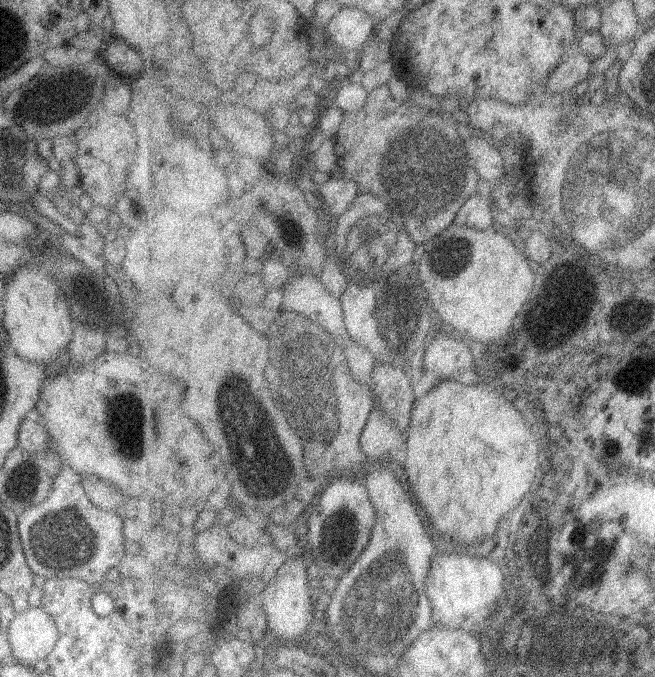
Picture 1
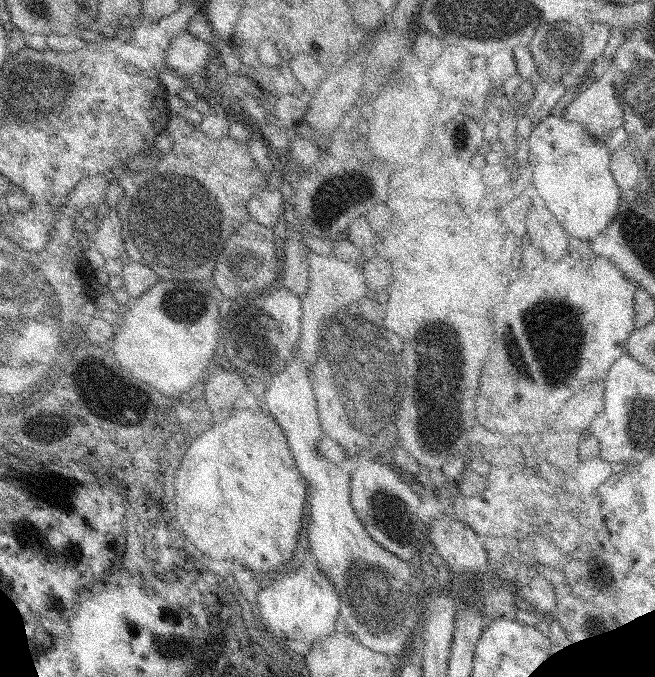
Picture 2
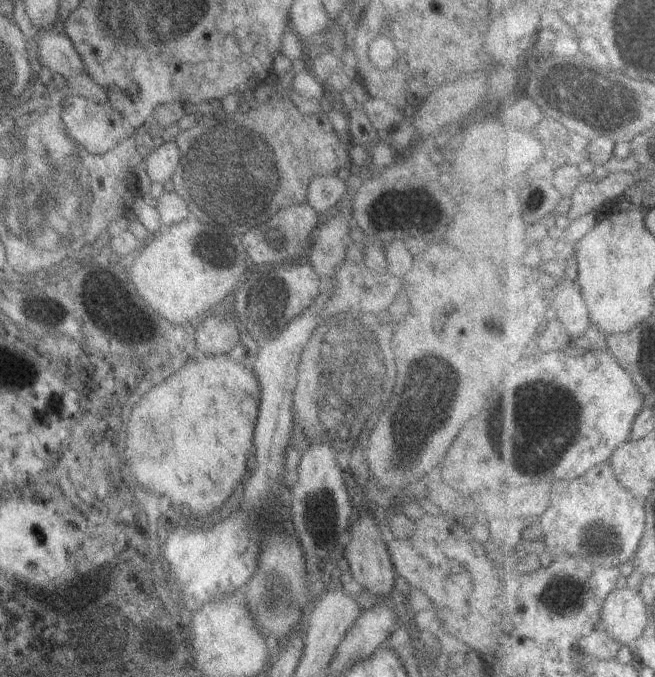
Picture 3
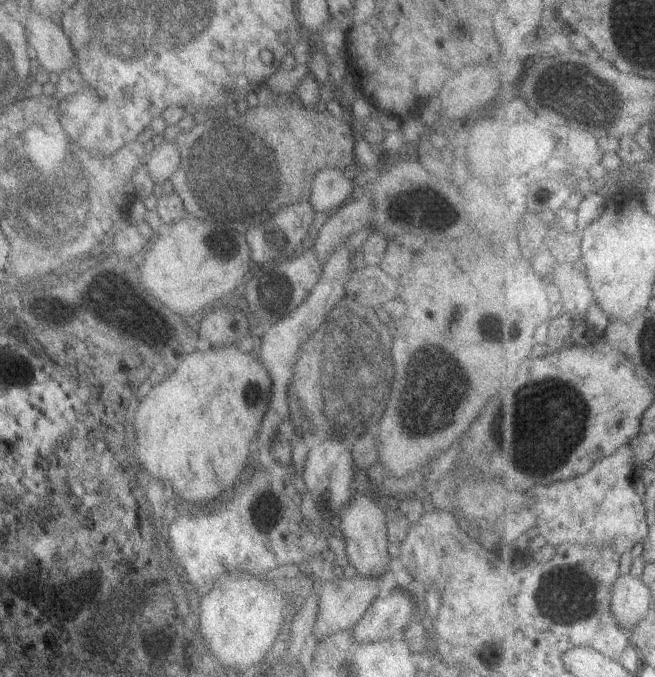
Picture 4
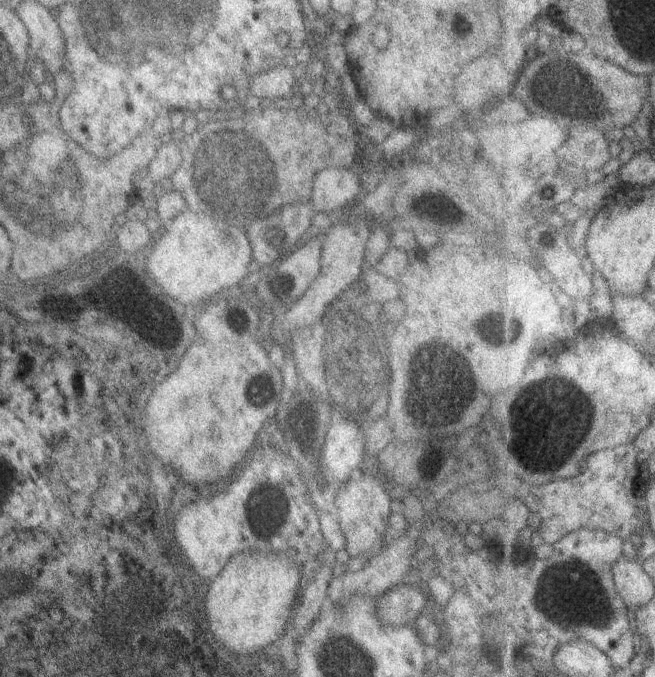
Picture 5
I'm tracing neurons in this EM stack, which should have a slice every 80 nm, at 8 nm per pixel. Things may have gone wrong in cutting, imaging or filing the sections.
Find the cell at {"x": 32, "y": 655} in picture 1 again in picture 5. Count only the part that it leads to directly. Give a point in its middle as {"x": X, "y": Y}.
{"x": 634, "y": 585}

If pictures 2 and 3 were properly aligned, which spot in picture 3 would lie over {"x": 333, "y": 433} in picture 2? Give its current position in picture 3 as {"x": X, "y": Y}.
{"x": 297, "y": 428}

